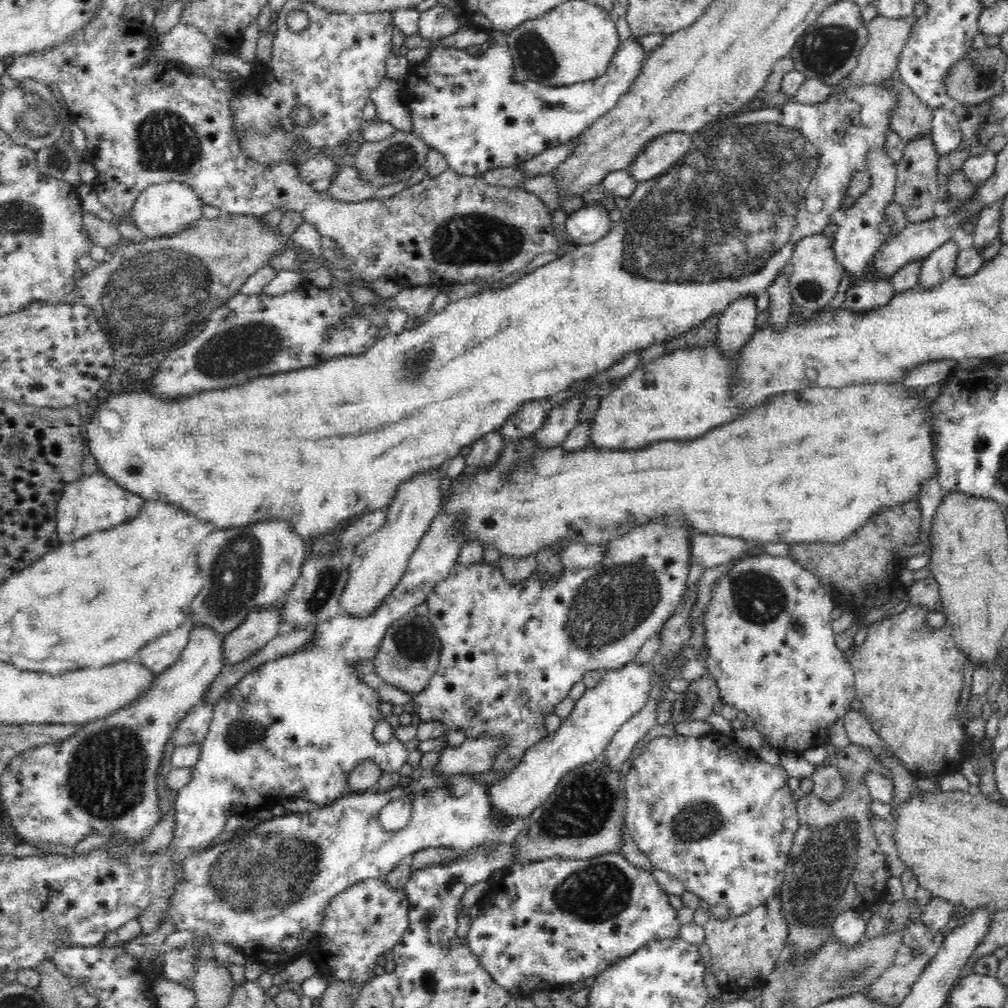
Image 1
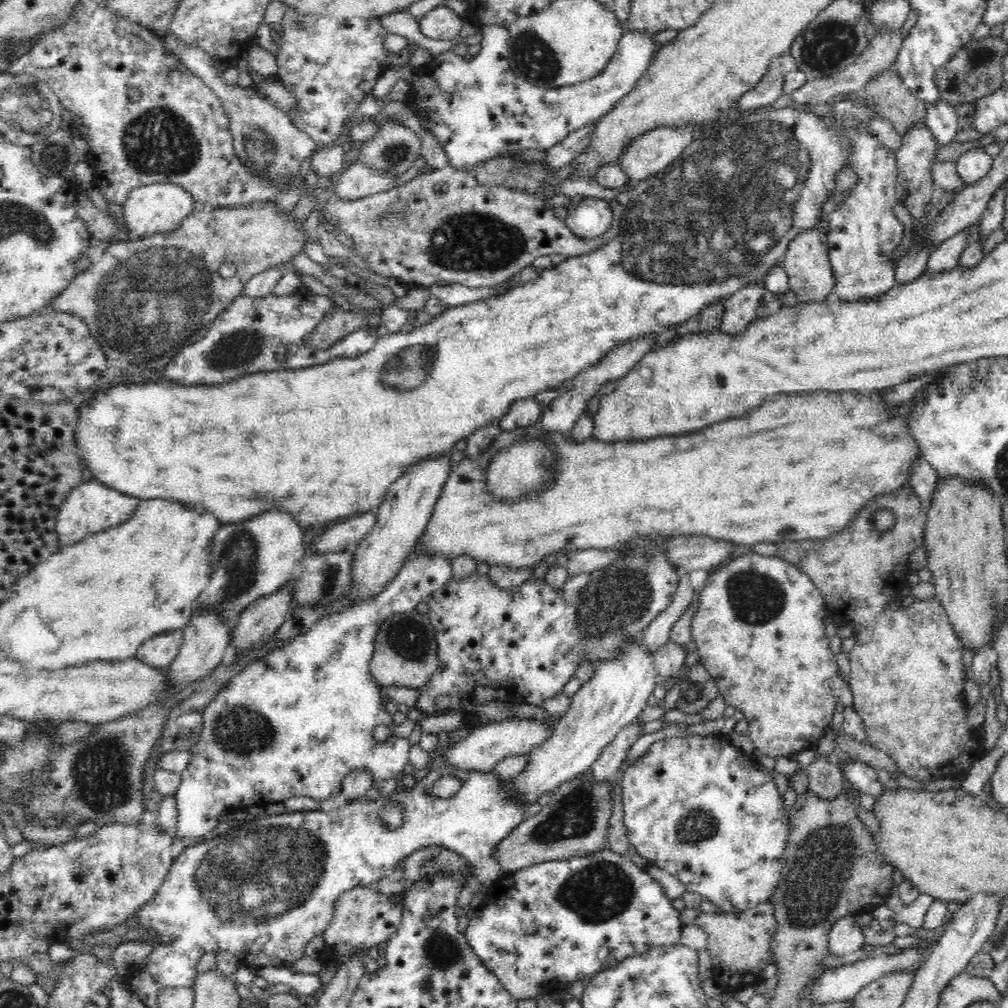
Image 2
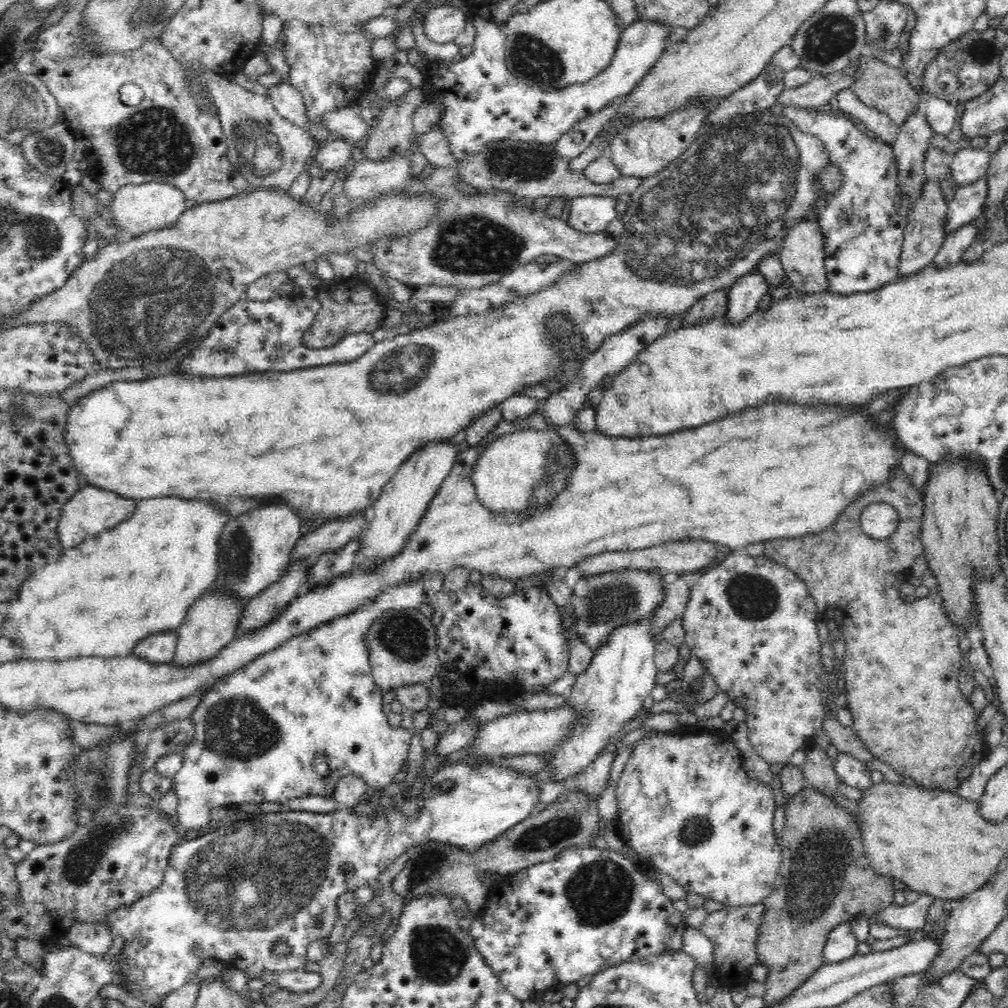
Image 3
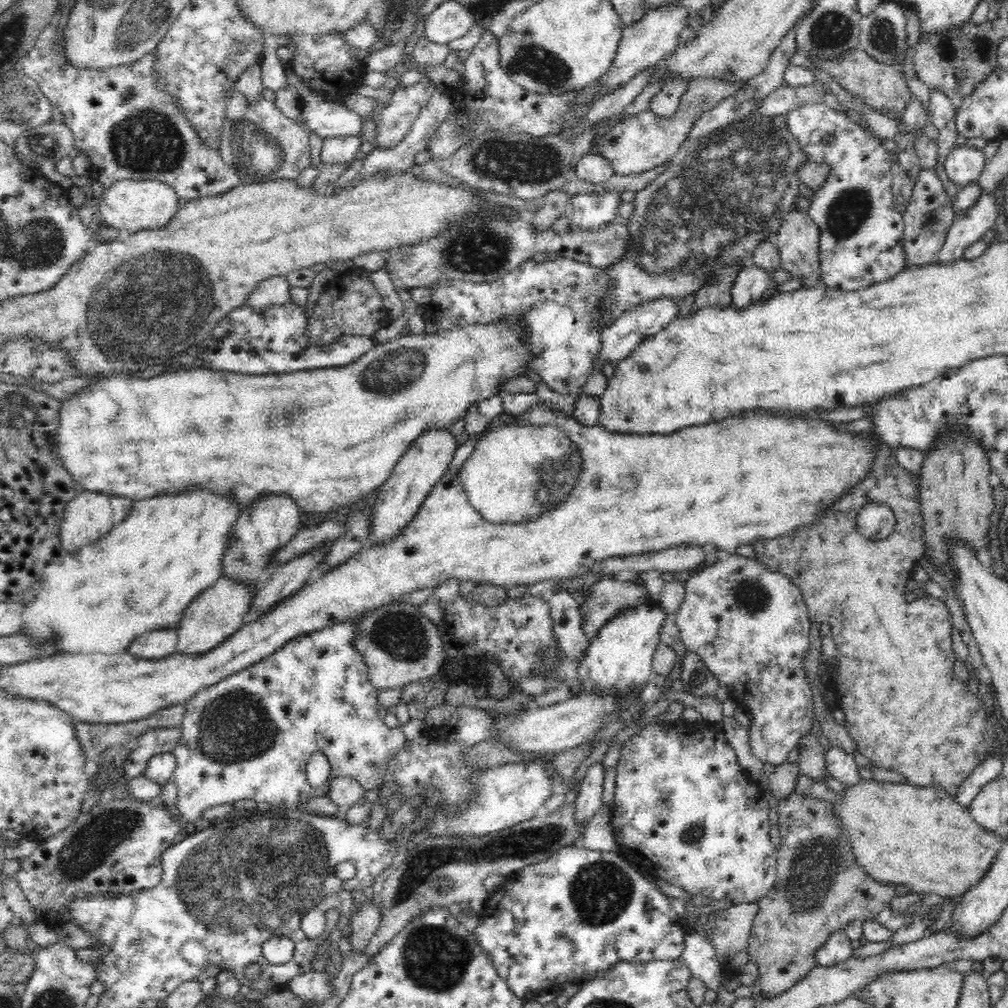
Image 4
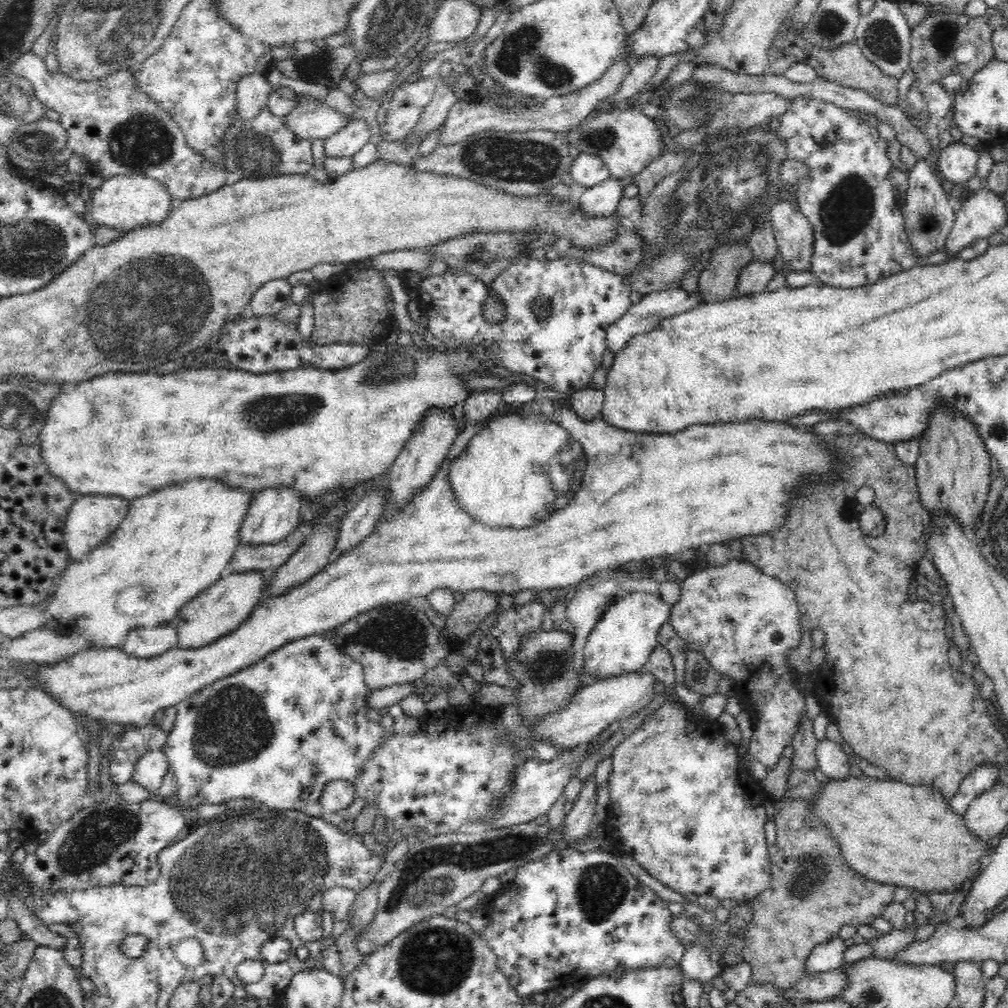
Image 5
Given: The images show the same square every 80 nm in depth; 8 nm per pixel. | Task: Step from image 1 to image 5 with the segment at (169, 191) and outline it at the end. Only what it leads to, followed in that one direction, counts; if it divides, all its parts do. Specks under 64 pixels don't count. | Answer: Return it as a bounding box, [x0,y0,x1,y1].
[86,175,173,233]

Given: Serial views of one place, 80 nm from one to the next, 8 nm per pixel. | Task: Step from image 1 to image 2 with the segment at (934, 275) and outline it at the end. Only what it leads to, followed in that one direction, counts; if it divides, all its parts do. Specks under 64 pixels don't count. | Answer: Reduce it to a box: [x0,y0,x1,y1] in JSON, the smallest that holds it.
[925,229,968,272]

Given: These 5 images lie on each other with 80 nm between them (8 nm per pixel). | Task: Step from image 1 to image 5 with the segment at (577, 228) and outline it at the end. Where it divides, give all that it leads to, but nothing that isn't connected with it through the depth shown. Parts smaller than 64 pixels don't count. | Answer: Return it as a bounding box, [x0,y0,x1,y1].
[578,177,624,219]

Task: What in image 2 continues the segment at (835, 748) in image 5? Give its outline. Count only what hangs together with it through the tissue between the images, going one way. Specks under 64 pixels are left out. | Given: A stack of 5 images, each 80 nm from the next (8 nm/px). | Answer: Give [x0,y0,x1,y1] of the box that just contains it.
[841,760,889,798]

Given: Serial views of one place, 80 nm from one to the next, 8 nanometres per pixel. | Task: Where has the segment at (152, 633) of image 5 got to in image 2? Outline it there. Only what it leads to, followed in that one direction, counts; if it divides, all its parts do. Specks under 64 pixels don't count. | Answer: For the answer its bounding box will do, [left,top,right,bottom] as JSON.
[135,628,182,669]

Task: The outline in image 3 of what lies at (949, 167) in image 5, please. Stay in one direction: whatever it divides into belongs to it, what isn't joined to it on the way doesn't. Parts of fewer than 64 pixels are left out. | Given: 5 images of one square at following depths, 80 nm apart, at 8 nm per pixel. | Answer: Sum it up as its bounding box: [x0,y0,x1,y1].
[950,147,991,186]

